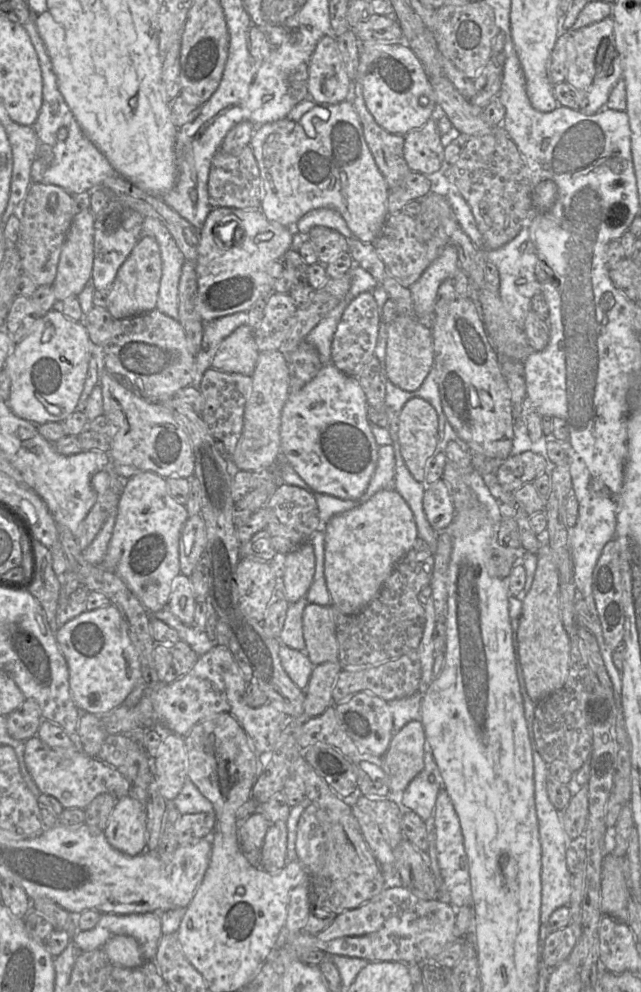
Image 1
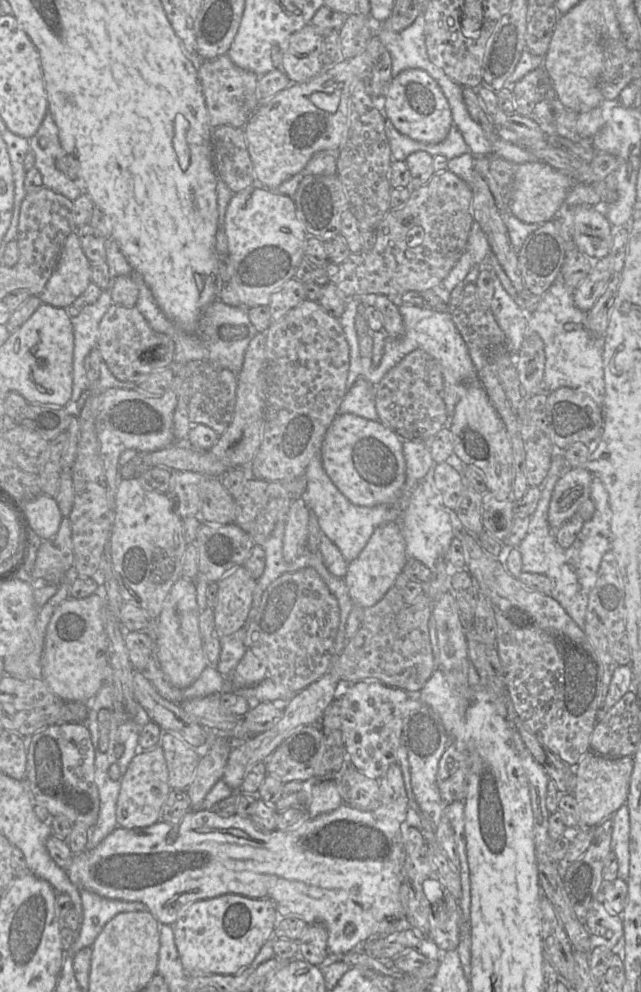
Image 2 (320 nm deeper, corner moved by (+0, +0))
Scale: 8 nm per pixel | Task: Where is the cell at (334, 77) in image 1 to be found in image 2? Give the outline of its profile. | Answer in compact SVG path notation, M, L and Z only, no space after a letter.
M311 23L291 35L281 67L291 83L308 81L324 70L322 41L323 36Z

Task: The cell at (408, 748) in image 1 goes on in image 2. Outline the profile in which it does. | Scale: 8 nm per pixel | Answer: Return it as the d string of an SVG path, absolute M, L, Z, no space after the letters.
M398 763L392 764L386 773L379 779L381 795L380 805L372 811L363 811L342 803L337 809L321 814L313 819L287 830L274 830L264 832L255 827L250 817L234 814L222 817L207 809L190 809L178 823L168 823L159 820L149 827L126 829L117 826L98 846L86 849L73 856L72 862L66 871L69 880L79 890L89 890L101 897L129 902L141 902L160 924L173 926L184 909L192 902L201 899L210 899L228 893L242 894L254 899L269 899L273 902L280 918L297 917L307 925L321 923L327 930L329 960L342 960L343 955L355 950L369 938L385 938L393 932L410 928L405 917L405 910L400 899L402 884L402 868L405 859L404 844L402 841L401 825L406 819L408 809L408 796L405 789L402 771Z

